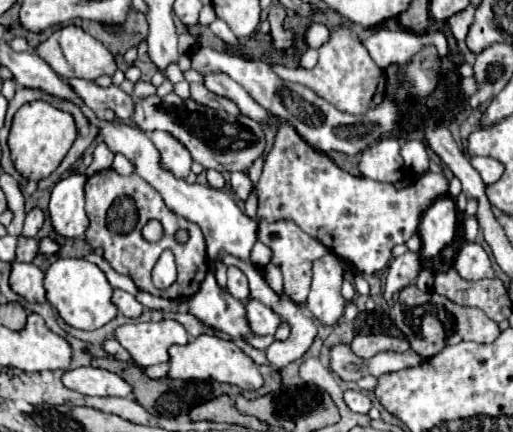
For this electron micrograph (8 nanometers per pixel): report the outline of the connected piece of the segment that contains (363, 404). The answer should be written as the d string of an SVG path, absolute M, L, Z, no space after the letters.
M346 391L344 401L356 413L368 413L372 409L372 399L362 391Z

